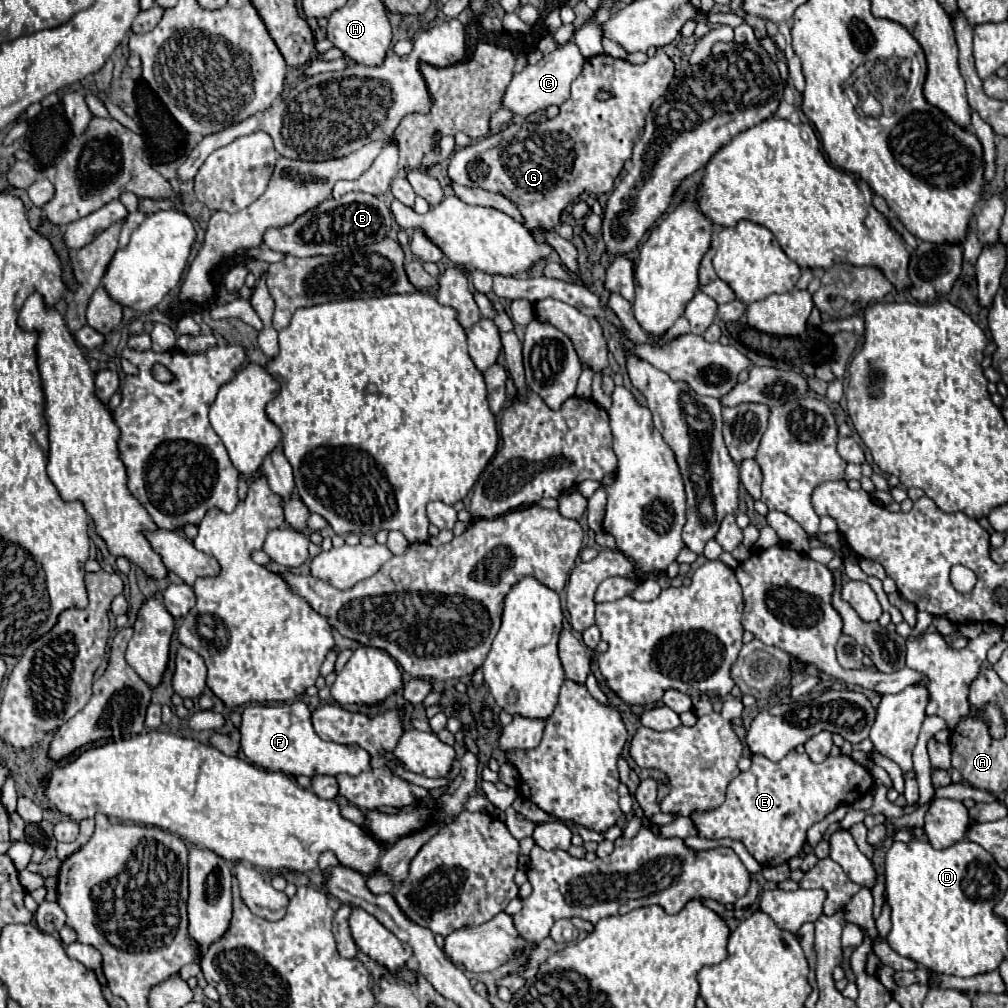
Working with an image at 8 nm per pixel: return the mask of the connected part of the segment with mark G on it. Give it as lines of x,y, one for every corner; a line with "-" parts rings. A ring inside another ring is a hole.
659,48
653,58
645,64
631,64
627,60
615,60
605,54
593,56
585,62
583,72
571,84
571,96
561,106
561,112
553,120
545,120
539,124
525,122
521,126
511,124
499,134
487,136
479,142
473,142
465,148
457,148
449,160
449,178
457,184
483,188
489,192
503,194
511,200
511,204
521,212
523,226
533,230
553,230
559,224
561,212
575,202
583,192
589,194
605,194
613,188
615,178
623,170
625,160
631,158
633,144
637,142
639,134
643,134
645,116
651,104
667,90
669,82
673,80
675,64
671,58
-
599,90
607,90
611,96
599,100

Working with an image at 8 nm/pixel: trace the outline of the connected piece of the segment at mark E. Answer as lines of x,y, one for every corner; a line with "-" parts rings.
795,750
781,762
753,756
751,768
729,782
725,802
709,812
693,812
691,820
699,838
739,840
761,866
777,866
801,854
809,826
821,822
837,806
857,802
873,784
869,770
845,754
829,754
819,764

